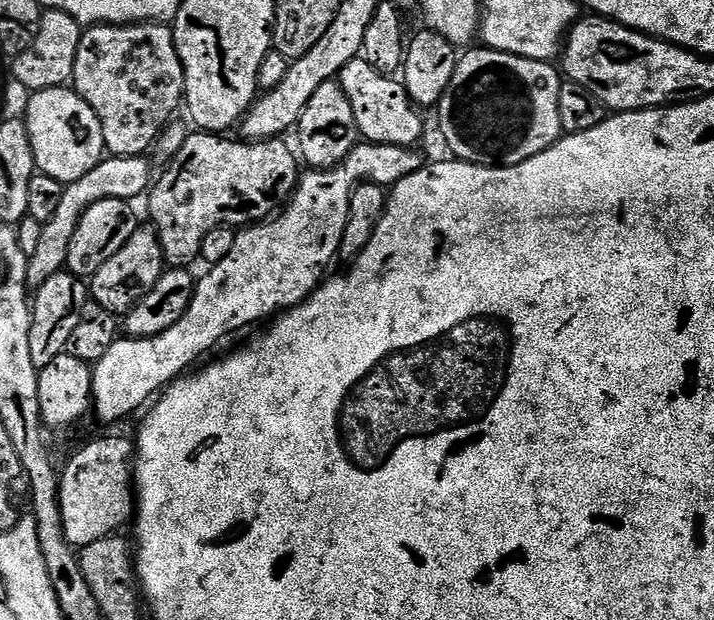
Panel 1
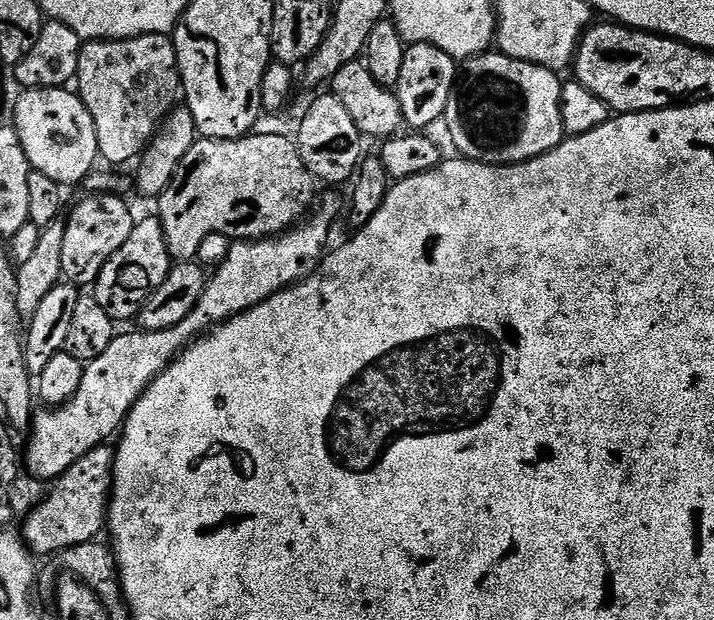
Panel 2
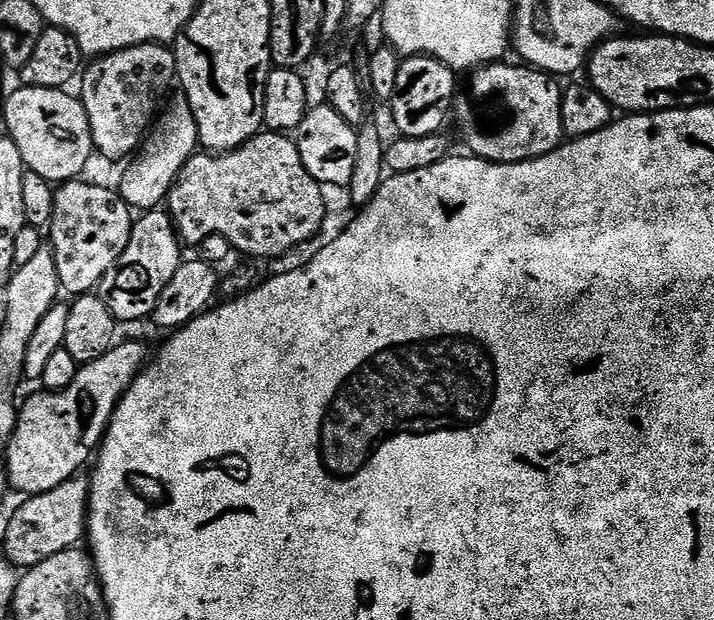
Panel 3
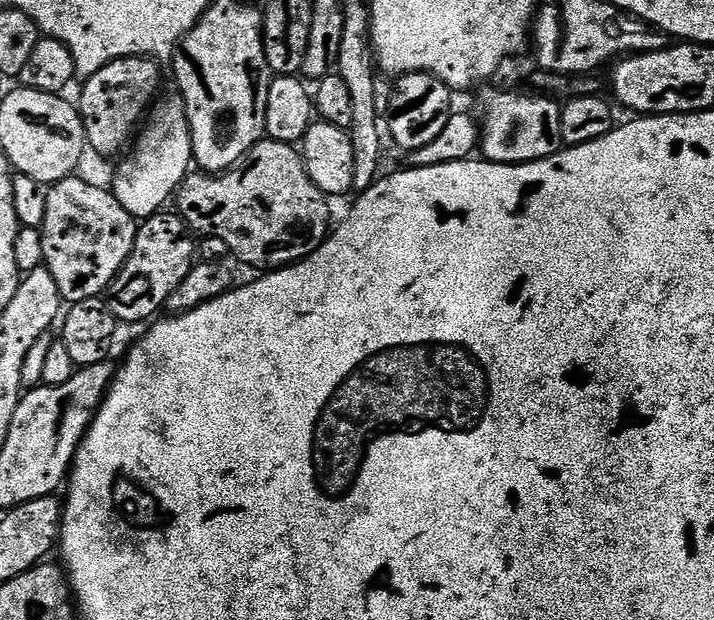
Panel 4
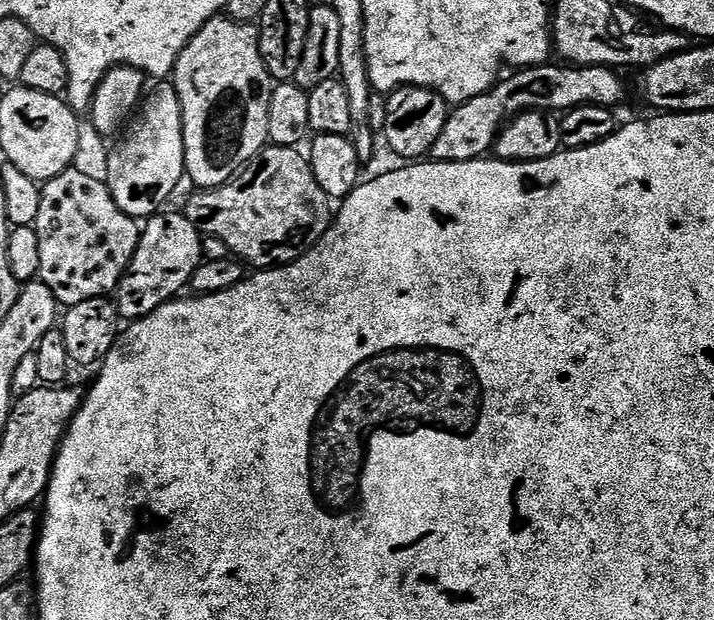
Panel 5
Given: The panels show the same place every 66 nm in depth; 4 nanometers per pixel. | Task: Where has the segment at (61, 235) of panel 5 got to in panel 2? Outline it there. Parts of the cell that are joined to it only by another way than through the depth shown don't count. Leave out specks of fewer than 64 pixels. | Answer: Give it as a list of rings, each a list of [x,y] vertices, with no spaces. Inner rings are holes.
[[[88,194],[72,213],[67,213],[60,274],[73,286],[95,285],[98,274],[102,274],[102,266],[106,266],[106,262],[110,262],[110,258],[122,250],[126,238],[130,238],[134,215],[122,197],[108,195]]]

